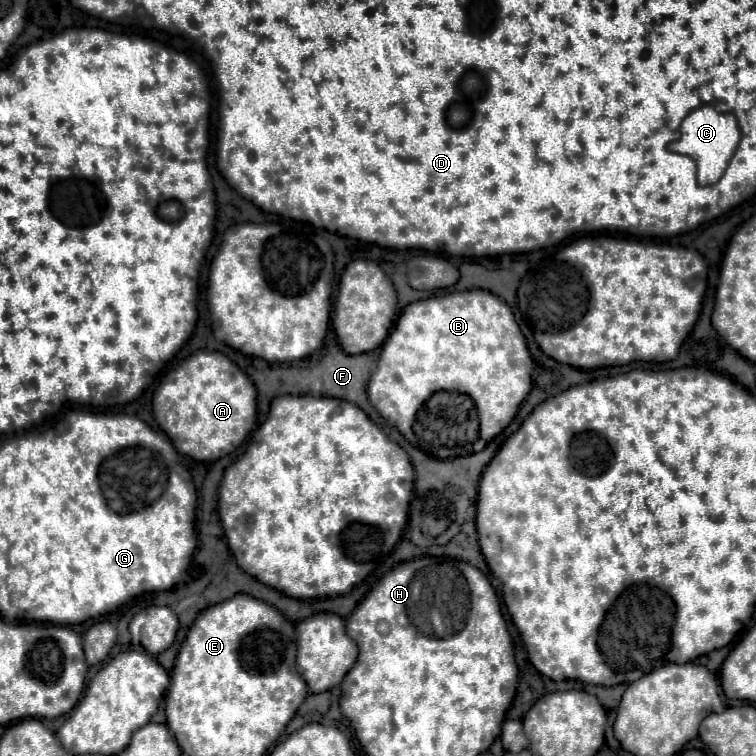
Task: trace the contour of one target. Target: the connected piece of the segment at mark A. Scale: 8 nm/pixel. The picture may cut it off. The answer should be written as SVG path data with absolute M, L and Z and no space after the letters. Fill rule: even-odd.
M200 350L188 356L182 364L178 364L174 370L170 370L162 378L152 400L152 408L154 408L154 418L158 426L168 434L168 438L172 440L174 448L180 454L186 454L202 462L206 460L214 462L234 452L252 430L256 420L256 388L252 380L228 356L224 356L222 352Z

